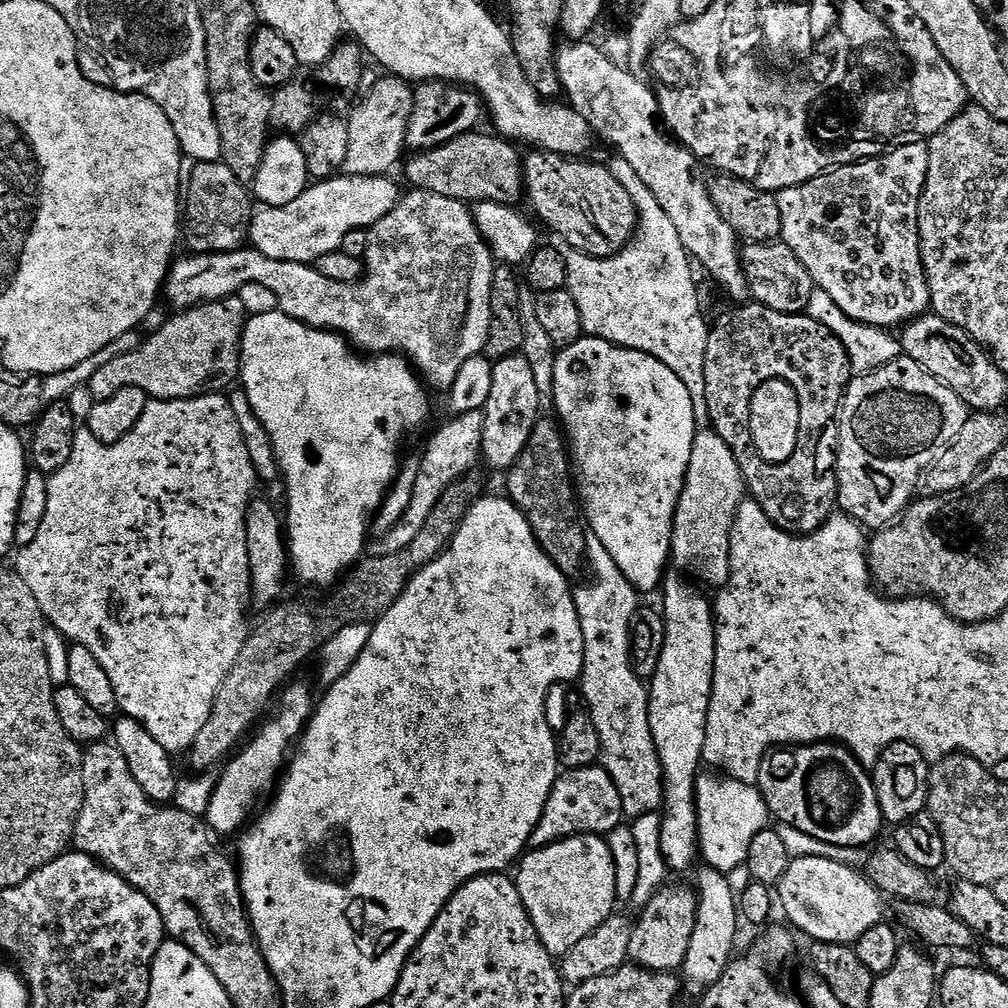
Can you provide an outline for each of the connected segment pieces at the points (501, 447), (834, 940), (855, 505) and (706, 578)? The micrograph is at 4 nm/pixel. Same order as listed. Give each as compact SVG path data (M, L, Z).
M523 354L495 361L492 366L489 398L482 409L484 425L480 431L479 451L482 460L492 468L511 468L527 446L530 434L541 415L540 403L542 402L533 380L533 371Z
M799 856L791 859L782 878L776 885L776 898L785 916L787 923L795 930L800 930L810 937L811 941L822 944L853 945L860 940L866 930L870 930L883 921L883 897L873 885L868 882L865 875L860 875L851 865L842 864L824 857Z
M897 358L870 373L857 375L848 385L848 388L845 389L843 403L840 405L838 413L840 440L838 436L834 447L837 450L835 474L839 511L843 513L843 515L852 517L857 524L863 526L865 529L872 528L871 530L886 528L889 524L899 520L904 514L904 509L913 503L916 481L919 480L921 472L923 472L925 468L929 468L933 459L939 456L940 453L952 443L953 438L958 434L958 430L962 430L962 426L968 421L969 415L969 409L954 394L954 390L947 388L945 384L940 383L940 381L936 380L930 373L923 372L913 360Z
M715 430L707 431L697 431L696 441L692 446L690 462L684 475L684 488L680 491L680 497L676 502L676 513L672 518L670 560L673 565L677 564L675 567L685 577L693 581L701 580L702 583L709 584L713 590L716 590L728 582L728 539L732 533L732 519L736 517L736 507L746 492L746 476L741 469L740 461L734 458L730 446L726 446L720 433Z

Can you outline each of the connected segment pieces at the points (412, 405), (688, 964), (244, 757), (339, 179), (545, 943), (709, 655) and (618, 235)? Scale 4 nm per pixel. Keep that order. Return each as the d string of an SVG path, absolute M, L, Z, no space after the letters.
M279 310L270 314L258 314L245 323L240 339L240 371L238 384L244 387L244 396L248 399L248 408L256 415L258 423L264 427L268 440L272 443L272 452L276 455L276 464L284 475L284 496L288 499L288 520L286 516L286 553L290 568L304 584L328 584L332 586L341 579L353 564L365 555L364 539L368 536L368 519L372 512L380 508L392 479L396 476L396 467L400 464L400 443L407 432L420 428L428 420L428 392L421 377L414 371L413 365L399 354L361 355L353 350L343 336L335 332L311 329L307 324L299 324Z
M702 868L696 876L696 884L694 883L696 911L692 918L690 944L682 969L683 991L685 988L693 998L703 996L710 985L722 978L734 956L732 947L736 944L736 920L738 921L738 900L734 892L732 896L732 888L728 885L729 877L716 868Z
M295 684L285 687L279 693L280 709L260 729L259 727L255 729L256 737L244 749L241 747L223 765L224 773L221 774L220 780L218 776L215 781L206 813L206 823L213 833L221 832L224 836L230 835L231 832L239 833L257 811L256 803L259 802L260 795L263 792L273 791L289 759L290 749L299 741L300 733L307 727L308 720L314 711L314 696L312 700L311 694L302 685Z
M337 174L331 180L322 180L313 183L305 192L298 194L294 202L286 202L286 206L277 208L265 207L251 217L246 233L251 247L261 252L266 258L285 260L286 262L298 262L299 264L311 265L313 261L330 255L332 252L339 252L342 246L342 238L351 232L367 230L373 224L377 224L400 200L402 189L394 181L388 180L387 175L382 176L350 176Z
M572 836L557 844L547 844L544 848L529 851L519 861L515 872L514 883L520 905L528 915L528 923L540 945L553 958L565 957L582 938L614 916L612 907L618 903L618 897L607 839Z
M674 570L667 571L661 580L660 595L662 594L664 624L662 620L658 666L648 682L648 729L651 732L660 769L664 772L661 780L664 785L664 803L659 823L658 853L663 867L670 872L671 870L684 871L698 856L698 816L694 794L696 793L698 768L701 768L703 761L705 714L708 712L708 696L712 693L713 664L716 653L714 610L711 601L696 594L692 588L694 586L686 583L688 582Z
M539 150L531 155L522 164L523 191L540 215L539 223L549 224L569 244L569 249L585 256L617 256L638 227L638 213L629 189L619 184L607 167L582 164L576 158L553 156L551 152Z

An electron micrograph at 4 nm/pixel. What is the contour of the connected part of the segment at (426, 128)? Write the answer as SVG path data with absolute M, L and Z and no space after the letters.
M424 82L412 93L412 102L408 110L408 125L404 134L404 143L413 153L429 152L431 148L442 146L462 134L473 131L482 116L482 102L476 94L463 87L443 82Z

